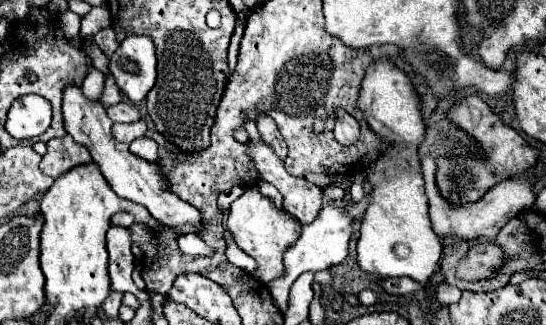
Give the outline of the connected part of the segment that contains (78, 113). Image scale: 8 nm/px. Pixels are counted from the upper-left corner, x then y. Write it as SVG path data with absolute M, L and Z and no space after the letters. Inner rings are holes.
M70 85L64 89L62 113L64 113L66 131L72 135L72 139L76 143L84 145L90 151L92 161L98 163L102 175L106 177L106 181L110 183L110 187L114 189L114 193L118 197L144 205L158 223L162 223L166 227L174 227L180 235L202 231L202 213L196 207L192 207L190 203L184 203L178 195L174 195L170 191L166 175L160 173L160 167L156 163L142 161L142 157L130 153L126 143L120 143L112 137L112 131L110 131L112 121L108 119L106 109L102 109L102 105L98 105L98 101L88 101L82 95L80 87Z

